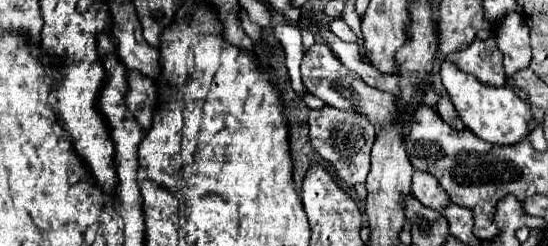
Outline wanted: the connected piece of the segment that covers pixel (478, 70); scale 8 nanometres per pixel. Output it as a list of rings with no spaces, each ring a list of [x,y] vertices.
[[[496,38],[474,40],[466,50],[450,54],[448,62],[456,64],[466,74],[474,74],[486,86],[504,86],[506,74],[502,66],[502,52],[498,50]]]

